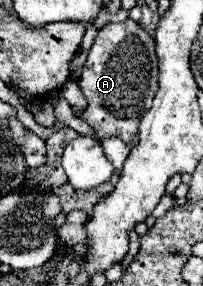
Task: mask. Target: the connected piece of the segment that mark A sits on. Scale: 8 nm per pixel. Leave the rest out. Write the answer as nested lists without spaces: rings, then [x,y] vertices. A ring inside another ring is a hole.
[[[131,18],[119,24],[103,26],[95,36],[77,84],[89,100],[89,108],[81,118],[97,132],[99,138],[119,136],[133,148],[139,142],[139,120],[147,108],[151,108],[151,100],[157,92],[155,40]]]

